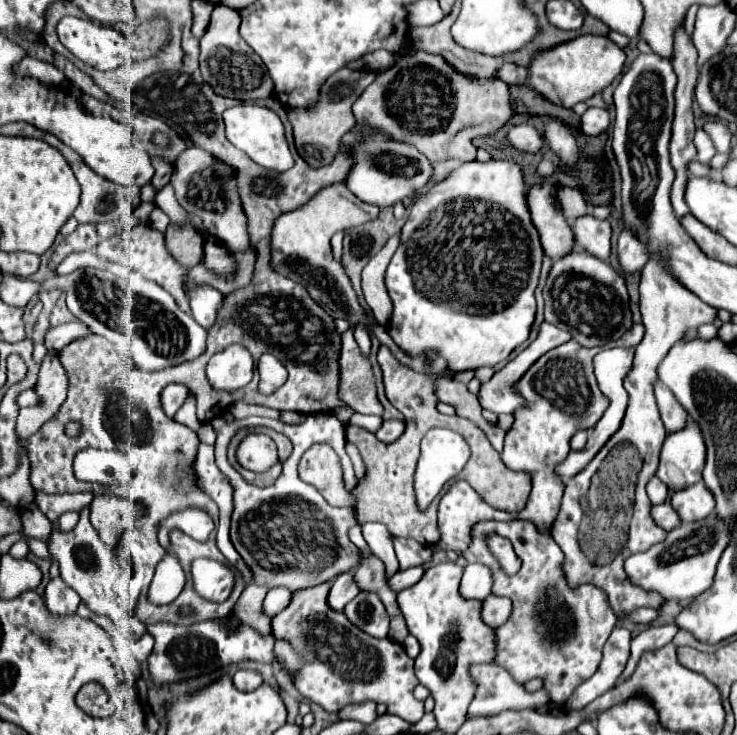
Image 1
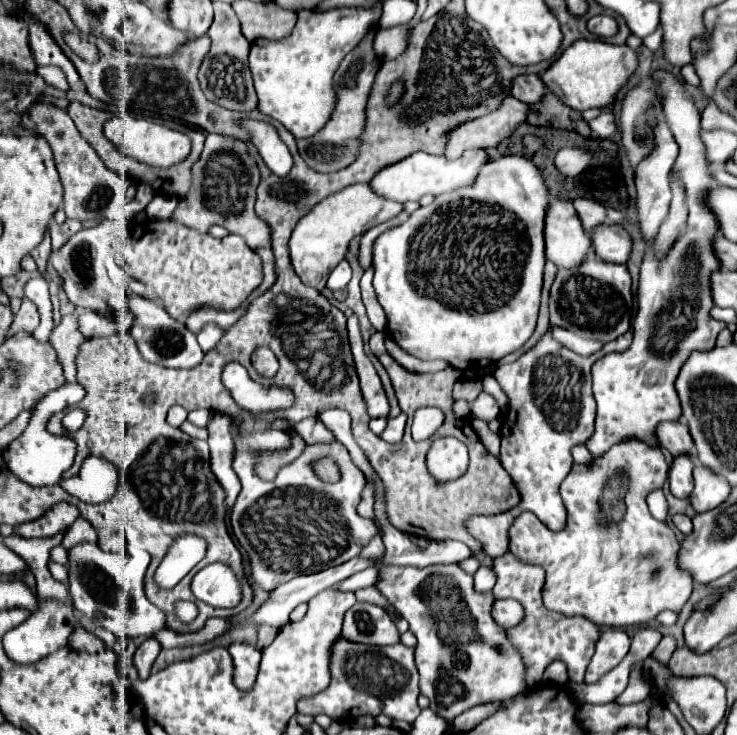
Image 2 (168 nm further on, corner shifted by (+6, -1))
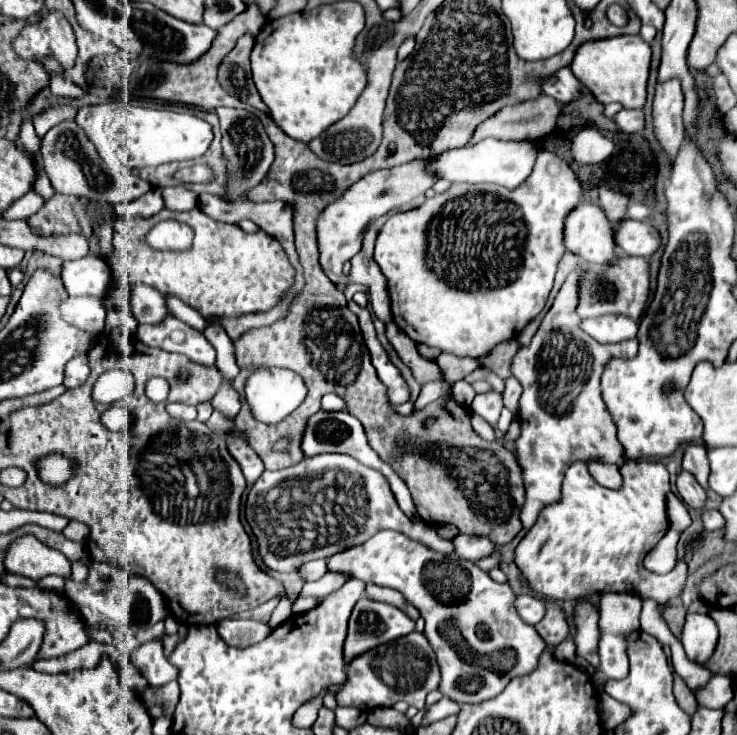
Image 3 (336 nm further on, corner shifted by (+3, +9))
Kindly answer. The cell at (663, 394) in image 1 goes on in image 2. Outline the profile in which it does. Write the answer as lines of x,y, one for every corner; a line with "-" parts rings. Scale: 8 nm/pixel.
684,420
660,424
658,438
660,438
662,448
666,448
672,456
680,456
680,454
688,454
690,458
696,456
694,442
688,432
688,424

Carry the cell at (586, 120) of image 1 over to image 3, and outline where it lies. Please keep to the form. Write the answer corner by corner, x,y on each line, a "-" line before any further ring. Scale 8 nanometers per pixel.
619,110
615,116
613,116
613,122
617,124
617,128
621,132
639,132
643,130
643,124
645,124
645,116
643,116
643,110

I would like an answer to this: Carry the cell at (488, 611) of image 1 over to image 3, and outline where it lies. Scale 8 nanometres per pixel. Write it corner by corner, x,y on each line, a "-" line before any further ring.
519,594
515,598
515,610
523,618
523,622
527,622
527,624
539,622
543,618
543,614
545,614
543,602
537,600
535,596
529,596
529,594

